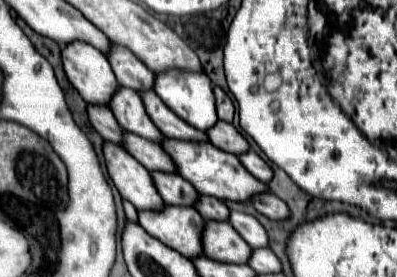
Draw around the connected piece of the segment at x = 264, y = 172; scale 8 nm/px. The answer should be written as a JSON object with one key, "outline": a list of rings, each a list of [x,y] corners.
{"outline":[[[254,151],[242,153],[242,155],[238,155],[238,159],[242,161],[242,165],[244,165],[256,179],[260,179],[260,181],[264,181],[264,183],[268,183],[268,181],[272,179],[272,169],[270,169],[270,165],[268,165],[262,157],[258,157]]]}

